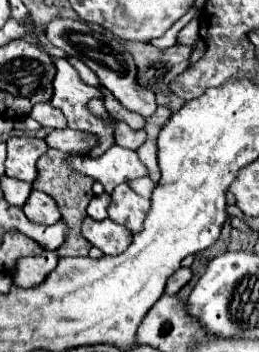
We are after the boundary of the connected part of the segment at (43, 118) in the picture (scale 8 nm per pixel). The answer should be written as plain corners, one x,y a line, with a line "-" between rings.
38,103
38,105
32,109
30,115
32,115
42,127
46,127
46,129
66,129
66,127
68,127
64,115
62,115
56,107
52,107
50,103

